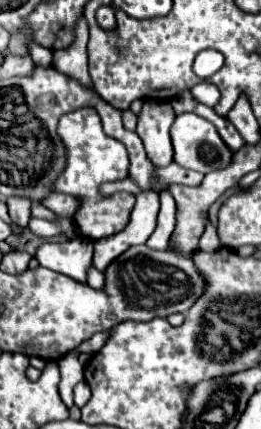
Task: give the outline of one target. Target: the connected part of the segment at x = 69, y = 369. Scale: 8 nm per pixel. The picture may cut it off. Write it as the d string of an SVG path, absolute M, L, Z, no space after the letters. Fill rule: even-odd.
M70 351L68 355L64 355L60 361L60 373L62 373L62 383L60 383L60 397L64 401L66 407L72 407L72 389L76 383L82 381L82 365L78 361L78 353Z

